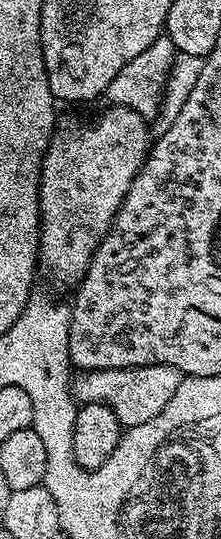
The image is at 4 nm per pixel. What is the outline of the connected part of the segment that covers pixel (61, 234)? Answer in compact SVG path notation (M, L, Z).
M112 105L100 118L92 120L88 126L75 126L63 135L52 137L39 170L39 261L38 265L55 282L63 286L78 287L83 281L87 266L95 254L100 238L111 227L123 197L127 194L131 181L143 166L152 135L147 135L148 119L142 118L127 106Z

